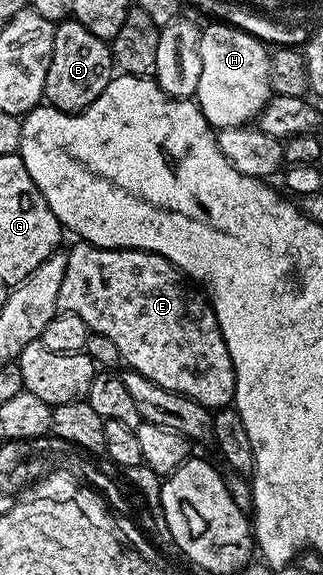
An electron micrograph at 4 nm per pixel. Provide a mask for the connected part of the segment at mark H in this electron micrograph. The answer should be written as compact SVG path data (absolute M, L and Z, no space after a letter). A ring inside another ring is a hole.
M226 22L211 23L210 27L201 27L199 57L203 73L199 73L195 102L205 120L215 129L252 124L273 95L269 84L270 48L255 36Z

